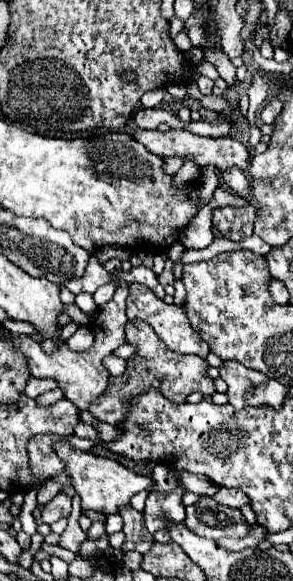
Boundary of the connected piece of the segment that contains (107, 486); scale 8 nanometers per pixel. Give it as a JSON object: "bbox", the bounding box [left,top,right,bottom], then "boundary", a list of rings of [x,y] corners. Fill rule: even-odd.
{"bbox":[54,439,152,515],"boundary":[[[66,439],[58,441],[54,445],[54,451],[56,455],[64,461],[64,473],[70,477],[72,481],[72,487],[76,491],[76,495],[80,497],[80,505],[82,505],[82,511],[100,511],[104,515],[110,515],[110,513],[118,513],[118,507],[122,505],[130,505],[130,499],[138,493],[138,491],[144,491],[152,485],[152,479],[150,477],[144,477],[144,475],[138,475],[126,467],[122,467],[116,459],[108,459],[108,457],[96,457],[88,451],[78,451],[74,449]]]}

